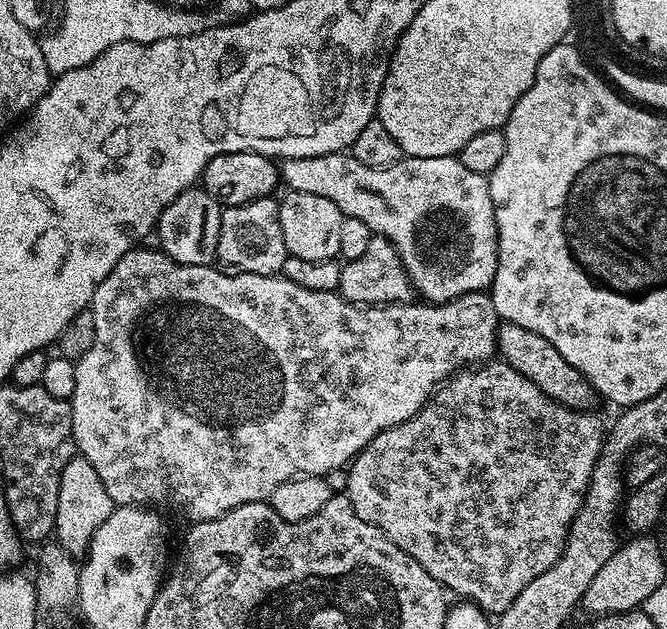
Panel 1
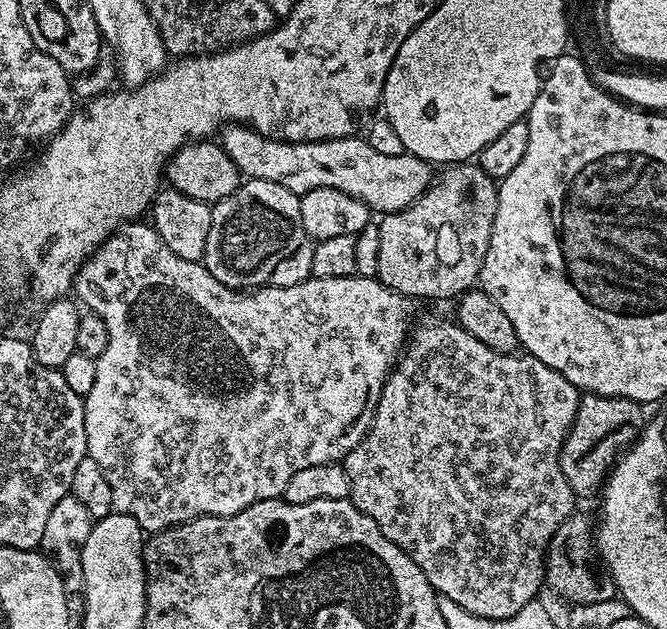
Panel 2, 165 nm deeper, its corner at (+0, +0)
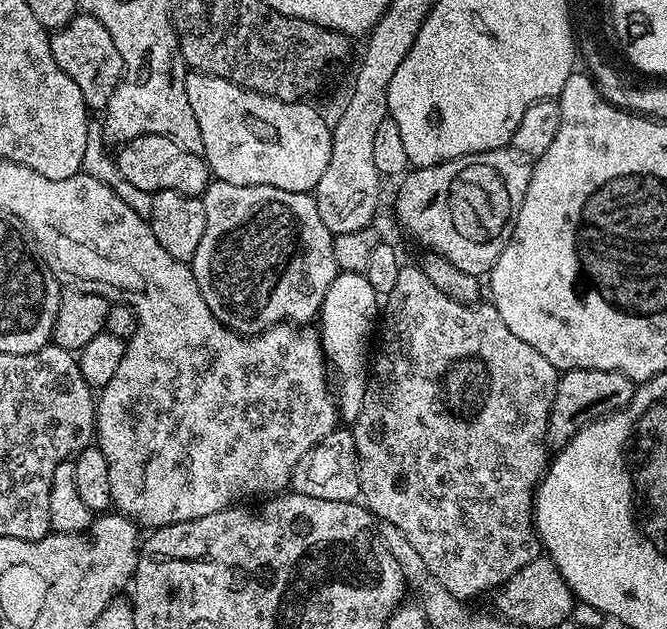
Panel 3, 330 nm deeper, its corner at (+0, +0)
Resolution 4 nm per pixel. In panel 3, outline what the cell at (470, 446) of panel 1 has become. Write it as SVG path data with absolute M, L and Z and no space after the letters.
M419 266L401 267L394 285L394 290L382 304L382 327L378 332L380 349L375 349L374 359L370 364L368 389L362 398L362 410L358 410L358 418L351 425L350 431L356 443L356 453L360 455L360 496L362 503L377 521L398 526L402 534L406 534L406 542L418 550L422 563L429 574L444 587L445 593L464 602L471 596L480 596L483 592L491 593L505 584L534 555L534 545L538 537L534 531L534 493L550 463L550 449L545 444L546 426L550 418L550 406L554 402L558 370L534 346L526 346L522 338L518 338L502 322L502 314L491 302L463 304L454 302L454 298L446 298Z

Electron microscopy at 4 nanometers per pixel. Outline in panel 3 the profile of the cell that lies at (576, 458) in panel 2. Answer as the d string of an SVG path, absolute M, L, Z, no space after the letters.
M570 368L561 371L556 382L554 402L550 406L545 444L552 450L566 447L587 424L603 420L611 412L625 408L632 401L636 389L637 385L630 378L626 378L626 374L618 374L614 370Z

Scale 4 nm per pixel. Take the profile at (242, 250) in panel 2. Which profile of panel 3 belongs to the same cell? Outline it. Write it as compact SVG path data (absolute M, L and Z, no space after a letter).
M213 179L202 197L206 210L206 230L202 230L202 242L198 242L198 250L190 261L194 278L198 282L198 290L202 290L202 298L206 298L206 306L226 327L241 336L257 336L268 328L281 322L312 322L317 319L320 307L324 304L326 290L330 290L330 282L338 275L336 259L334 258L333 234L326 230L326 222L318 215L315 195L306 192L291 192L278 190L278 186L234 186L234 182L222 182Z

